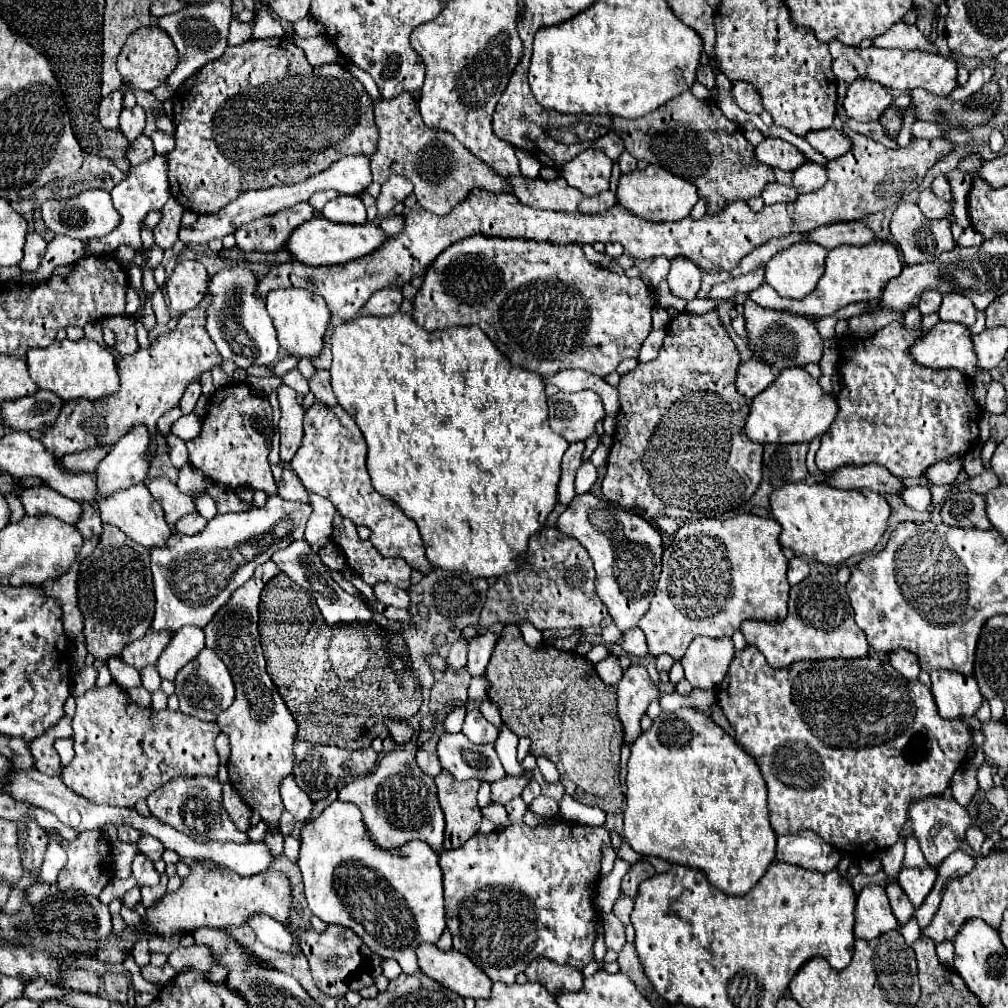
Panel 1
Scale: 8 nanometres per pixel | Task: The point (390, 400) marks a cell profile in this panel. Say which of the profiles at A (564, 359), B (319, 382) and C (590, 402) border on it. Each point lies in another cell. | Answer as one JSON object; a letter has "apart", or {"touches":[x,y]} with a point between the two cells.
{"A":{"touches":[485,335]},"B":{"touches":[331,386]},"C":{"touches":[550,427]}}

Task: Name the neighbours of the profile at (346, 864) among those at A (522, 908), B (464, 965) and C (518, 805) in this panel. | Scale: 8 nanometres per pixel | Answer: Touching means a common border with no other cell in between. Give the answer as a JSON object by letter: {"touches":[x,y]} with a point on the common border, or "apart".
{"A":{"touches":[443,890]},"B":{"touches":[416,953]},"C":"apart"}

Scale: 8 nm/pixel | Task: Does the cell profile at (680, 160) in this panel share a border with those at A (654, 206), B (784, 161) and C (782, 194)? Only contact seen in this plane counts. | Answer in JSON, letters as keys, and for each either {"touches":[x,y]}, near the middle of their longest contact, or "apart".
{"A":{"touches":[679,177]},"B":{"touches":[761,161]},"C":{"touches":[765,185]}}

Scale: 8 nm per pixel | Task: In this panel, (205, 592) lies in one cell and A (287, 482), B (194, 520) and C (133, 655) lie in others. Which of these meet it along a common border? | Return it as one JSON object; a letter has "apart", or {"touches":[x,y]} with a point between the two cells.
{"A":{"touches":[291,500]},"B":{"touches":[193,534]},"C":{"touches":[161,630]}}

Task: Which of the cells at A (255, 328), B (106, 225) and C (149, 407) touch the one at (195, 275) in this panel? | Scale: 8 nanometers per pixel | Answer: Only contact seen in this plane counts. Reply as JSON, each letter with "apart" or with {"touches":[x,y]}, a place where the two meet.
{"A":{"touches":[207,286]},"B":"apart","C":{"touches":[193,308]}}

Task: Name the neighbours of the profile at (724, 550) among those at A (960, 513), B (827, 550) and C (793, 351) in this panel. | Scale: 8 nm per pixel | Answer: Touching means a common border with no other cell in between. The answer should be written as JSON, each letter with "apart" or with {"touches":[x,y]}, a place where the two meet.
{"A":"apart","B":{"touches":[780,531]},"C":"apart"}

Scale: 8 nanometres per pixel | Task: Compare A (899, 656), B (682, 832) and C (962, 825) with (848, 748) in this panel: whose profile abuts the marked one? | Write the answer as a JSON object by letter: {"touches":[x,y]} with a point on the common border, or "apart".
{"A":{"touches":[899,672]},"B":{"touches":[763,779]},"C":{"touches":[922,797]}}

